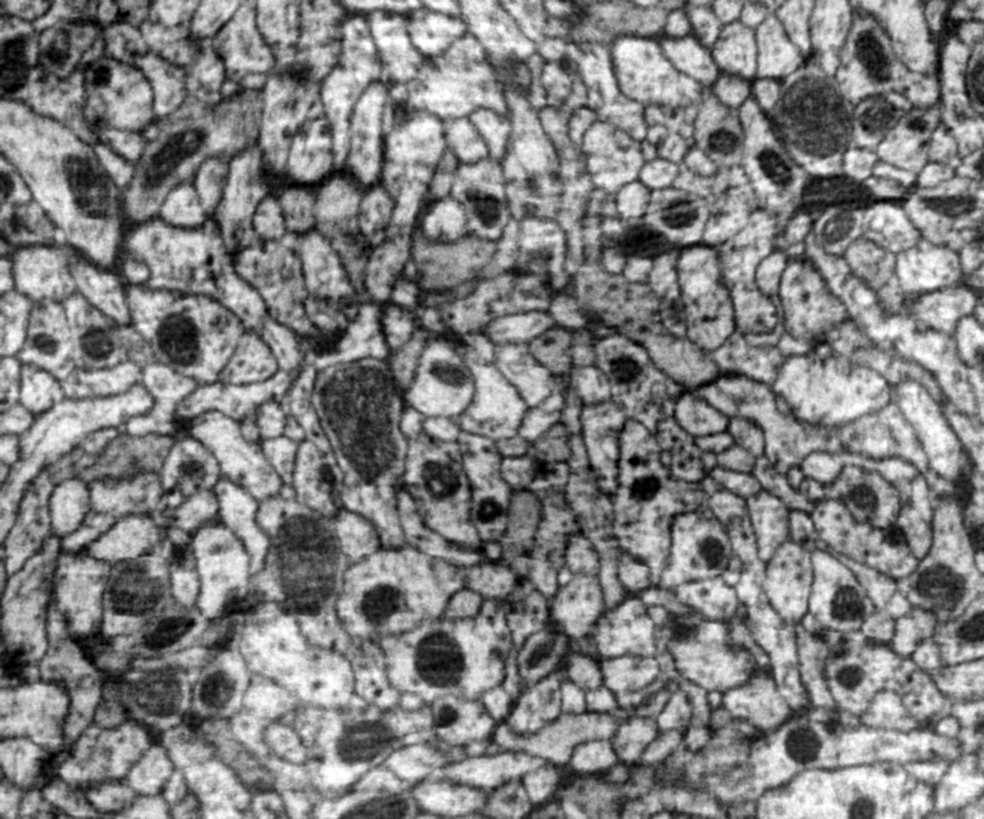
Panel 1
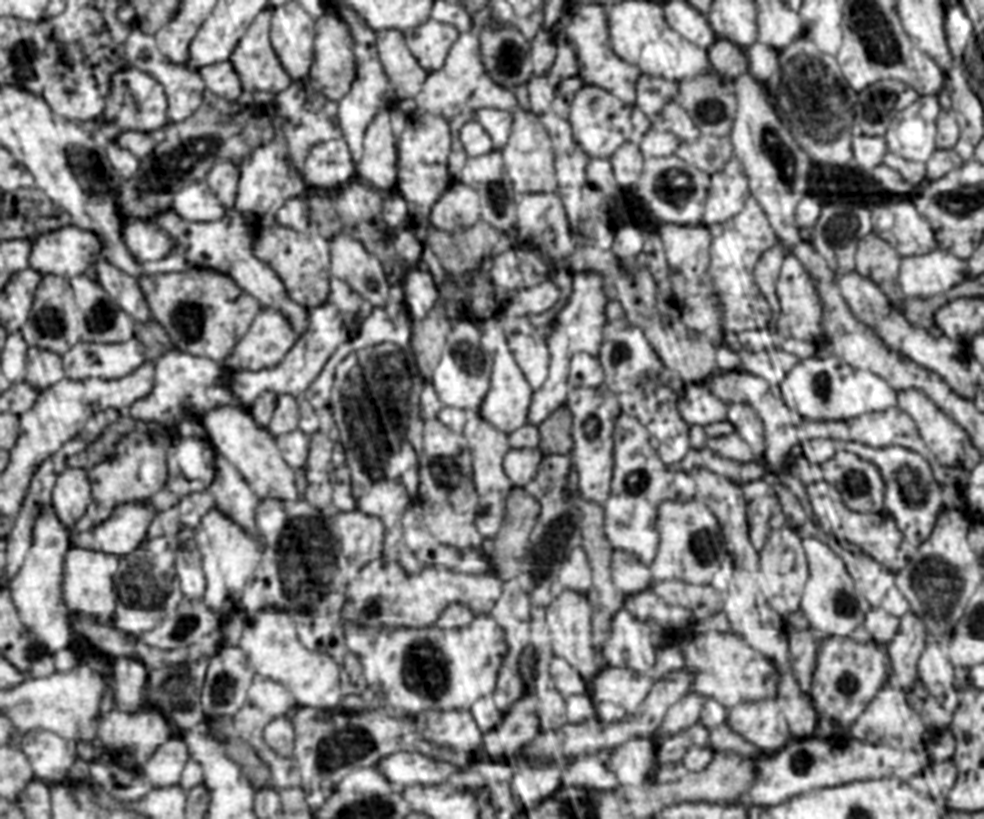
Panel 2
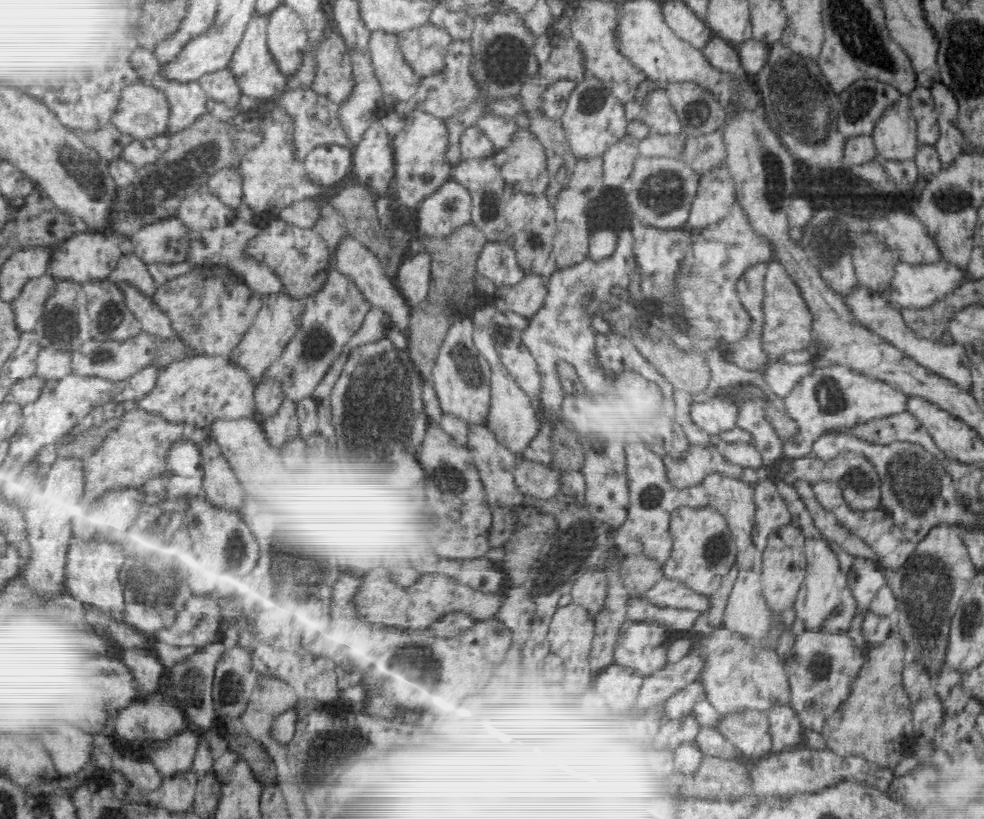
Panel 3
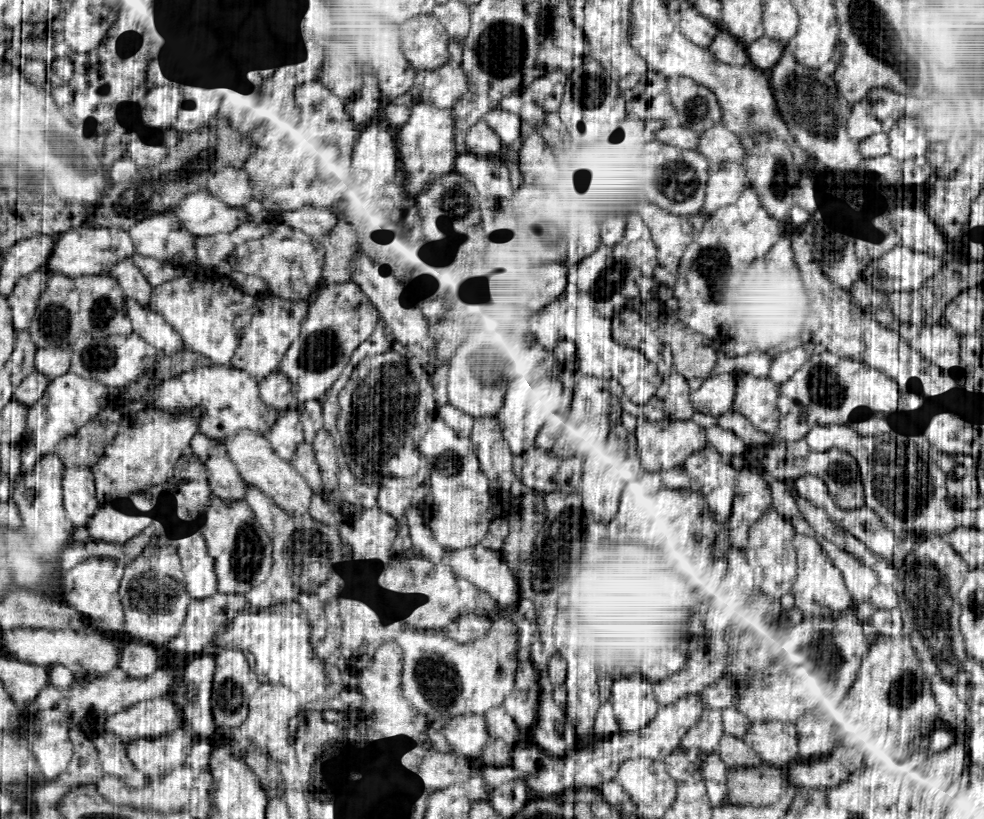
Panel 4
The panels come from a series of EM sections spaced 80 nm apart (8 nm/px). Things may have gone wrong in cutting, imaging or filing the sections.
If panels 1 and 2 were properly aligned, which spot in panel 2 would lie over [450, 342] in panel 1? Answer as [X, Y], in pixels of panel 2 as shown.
[466, 322]

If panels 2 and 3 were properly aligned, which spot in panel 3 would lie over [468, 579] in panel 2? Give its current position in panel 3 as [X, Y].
[469, 589]

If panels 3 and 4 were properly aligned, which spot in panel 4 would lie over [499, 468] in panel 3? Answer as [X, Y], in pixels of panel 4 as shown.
[497, 456]

